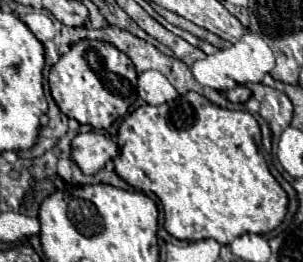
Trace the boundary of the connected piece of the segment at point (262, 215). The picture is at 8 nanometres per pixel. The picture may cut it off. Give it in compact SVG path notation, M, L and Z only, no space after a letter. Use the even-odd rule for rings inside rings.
M188 92L179 102L161 106L143 104L119 126L119 154L113 158L115 172L131 186L153 192L167 214L165 230L177 240L215 240L229 244L243 234L269 234L287 214L287 192L269 172L259 150L261 130L257 120L243 110L221 108L196 92Z

